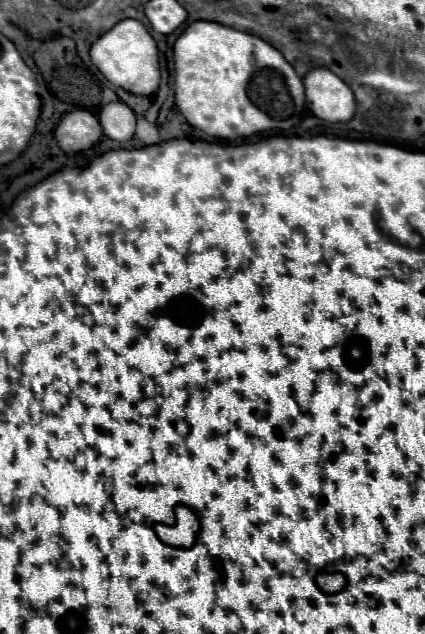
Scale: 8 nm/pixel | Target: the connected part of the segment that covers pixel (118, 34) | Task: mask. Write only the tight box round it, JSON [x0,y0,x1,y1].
[91,19,159,95]

